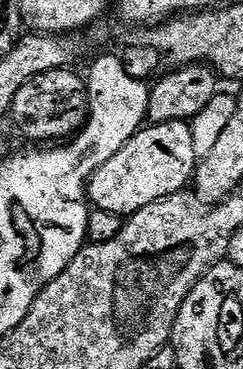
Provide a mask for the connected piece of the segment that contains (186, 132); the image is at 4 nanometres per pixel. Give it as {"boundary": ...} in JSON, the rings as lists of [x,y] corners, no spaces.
{"boundary":[[[171,121],[161,125],[149,124],[133,135],[118,151],[118,155],[104,157],[102,167],[94,171],[88,181],[88,199],[95,208],[110,211],[122,218],[129,218],[132,214],[142,211],[142,207],[150,207],[150,203],[158,203],[175,193],[184,193],[193,180],[198,164],[198,150],[196,148],[196,134],[193,126],[186,121]]]}

